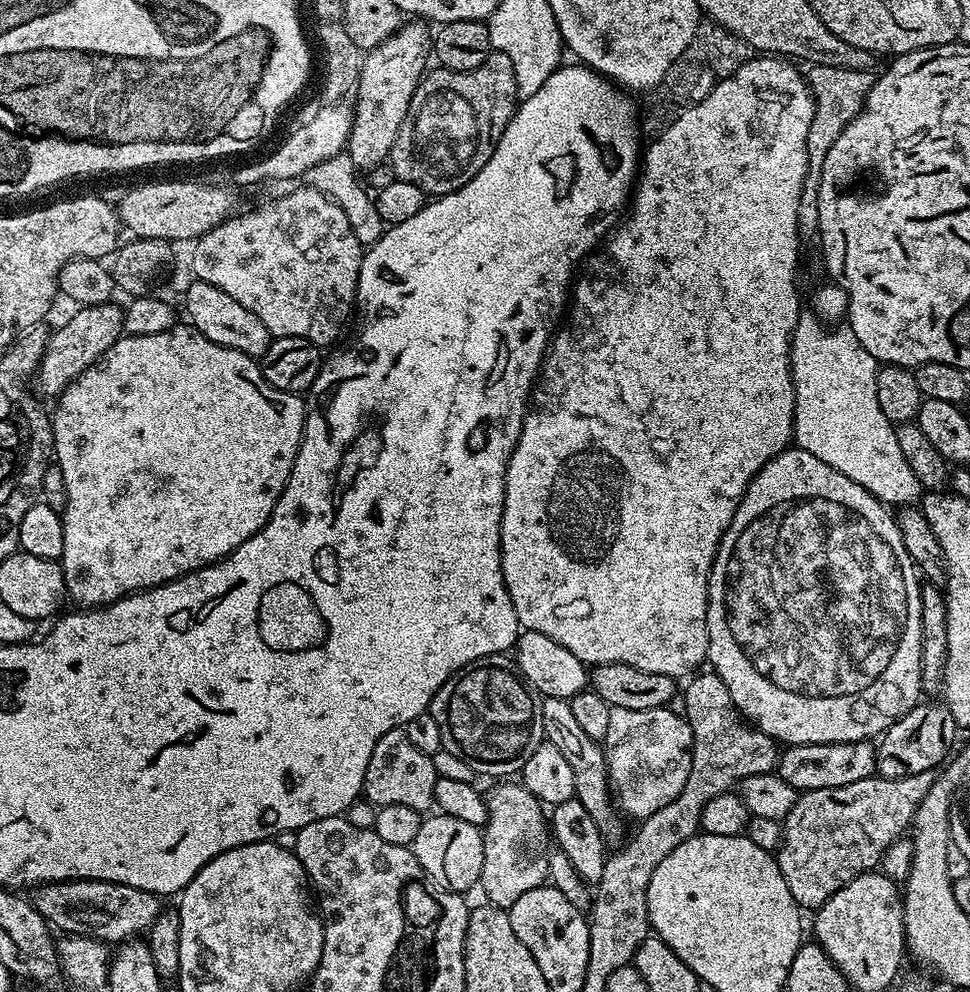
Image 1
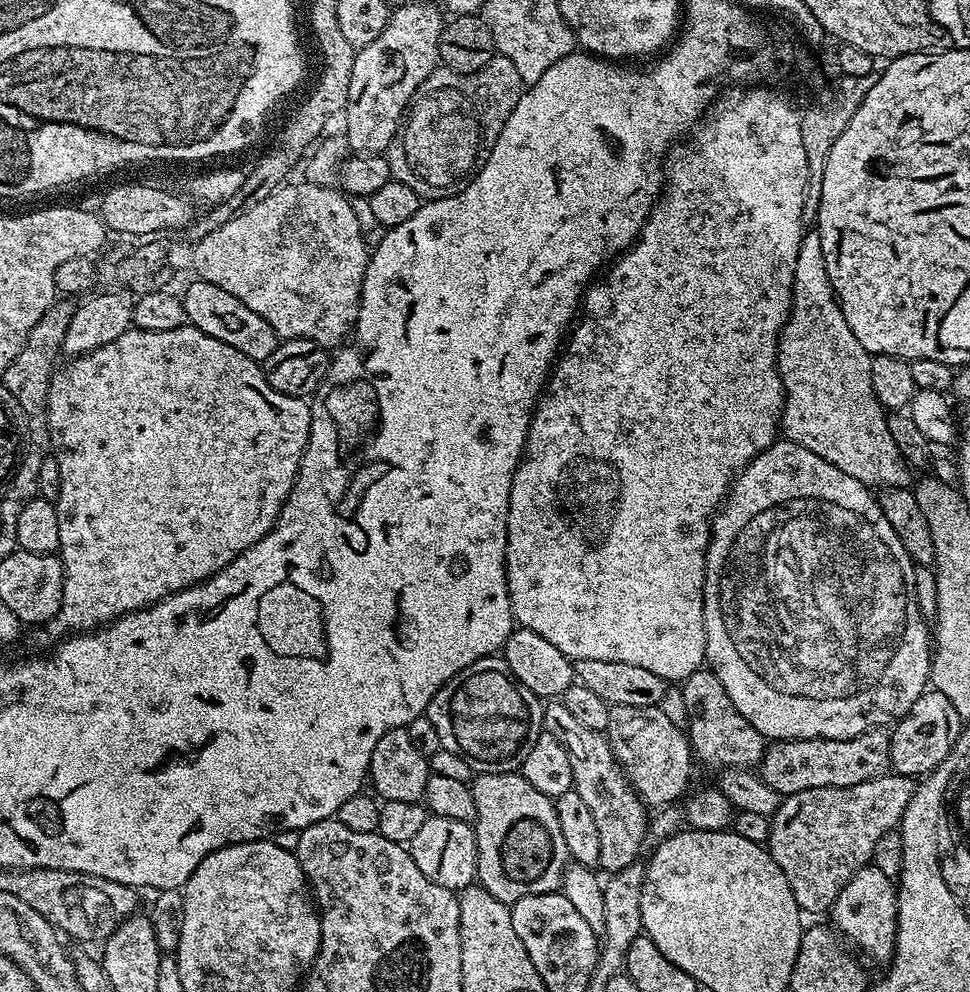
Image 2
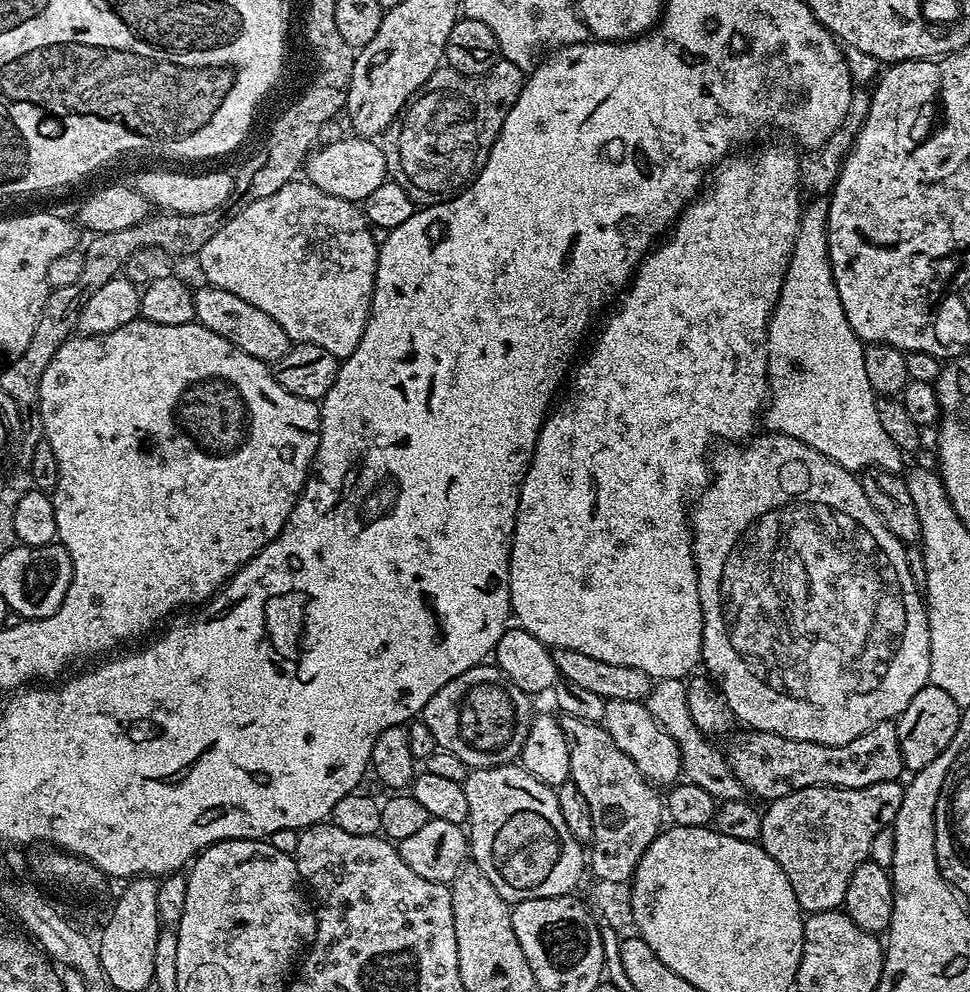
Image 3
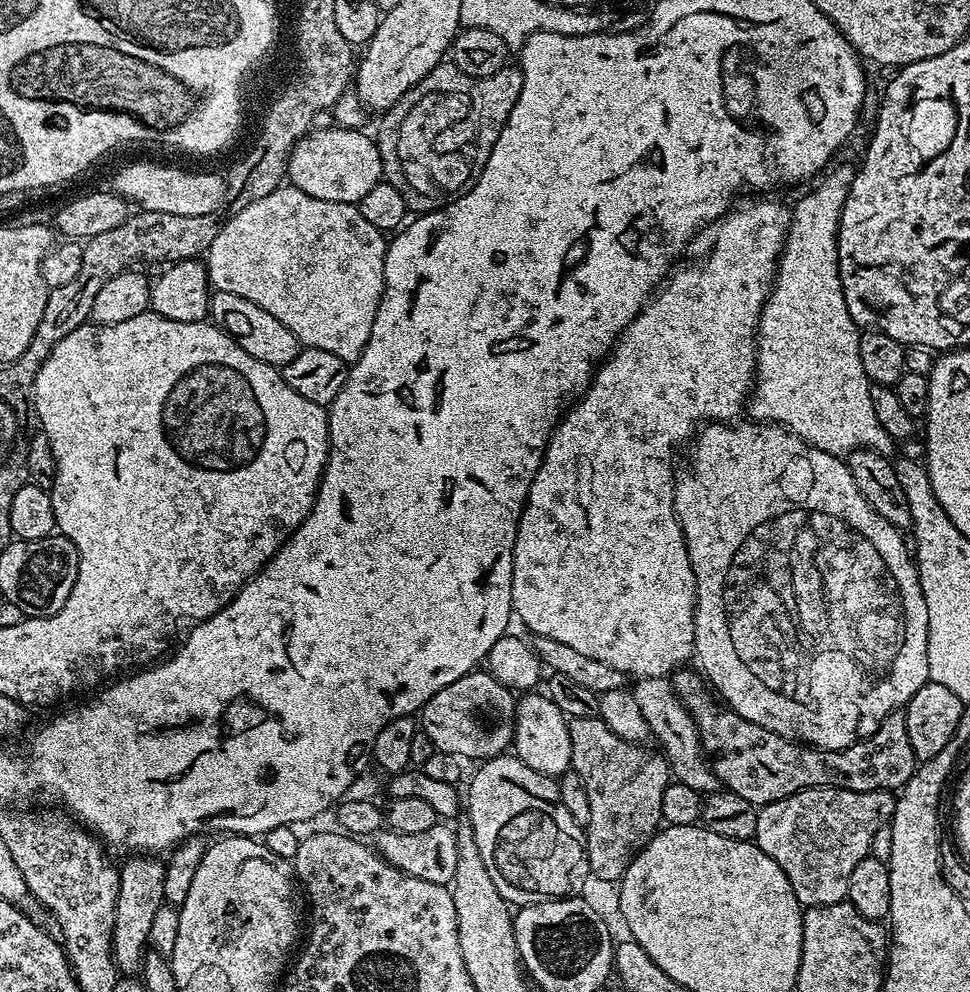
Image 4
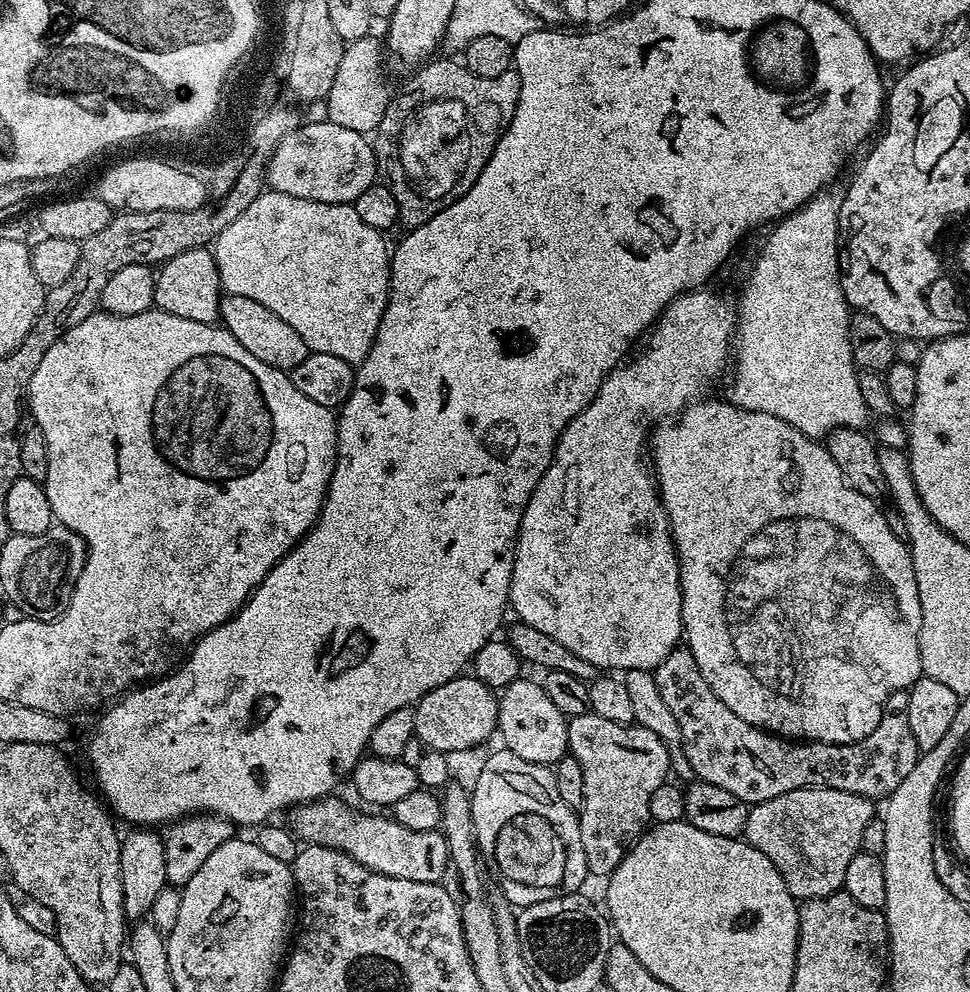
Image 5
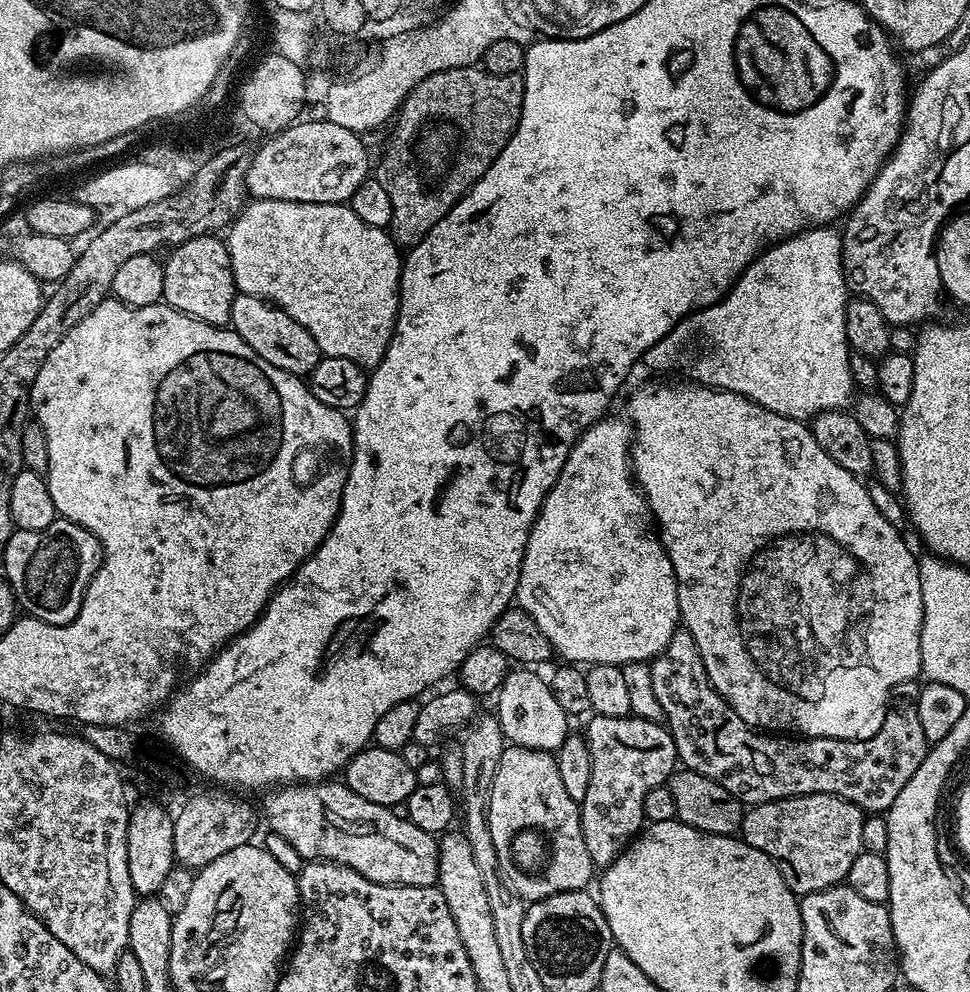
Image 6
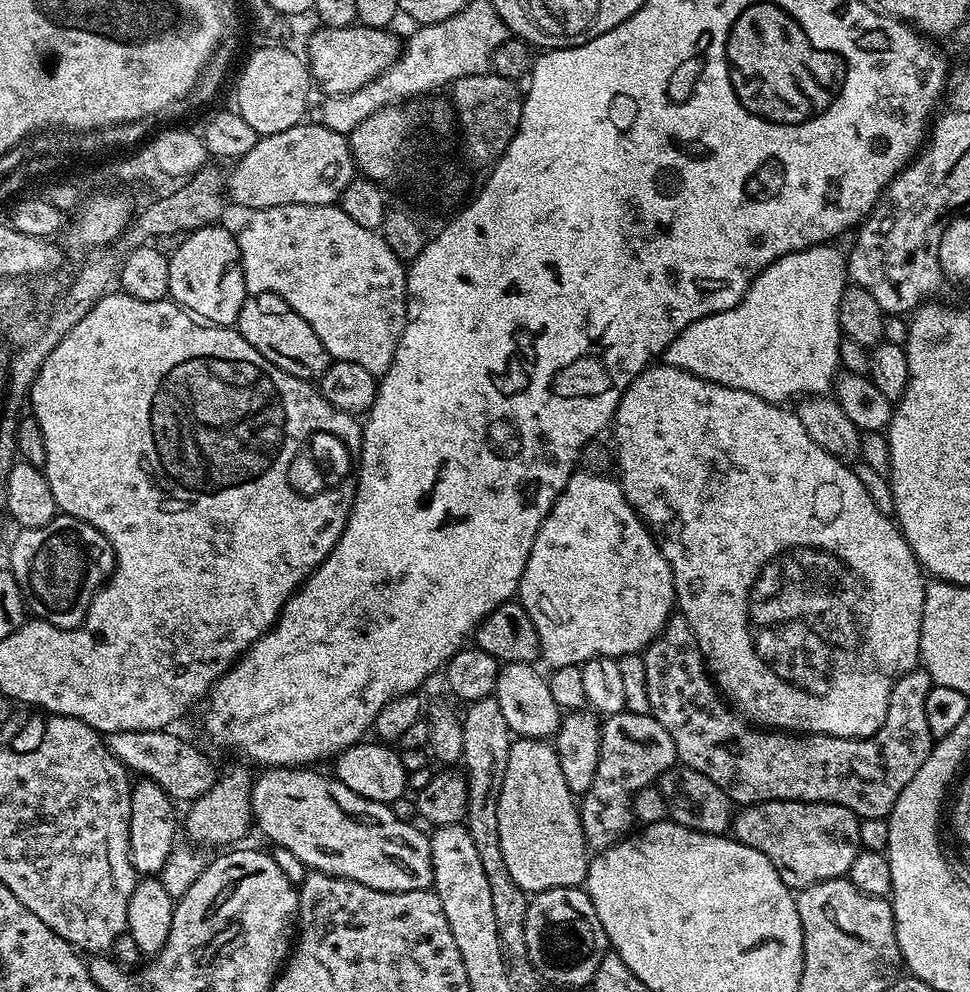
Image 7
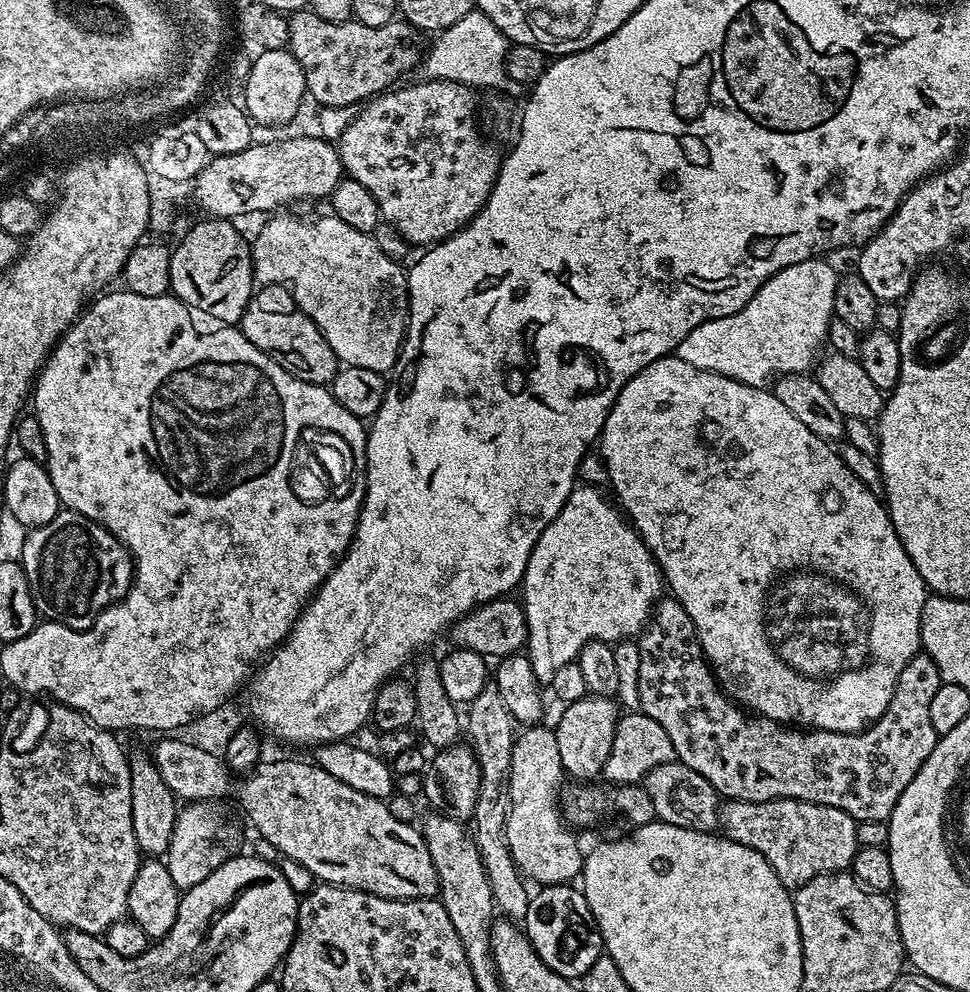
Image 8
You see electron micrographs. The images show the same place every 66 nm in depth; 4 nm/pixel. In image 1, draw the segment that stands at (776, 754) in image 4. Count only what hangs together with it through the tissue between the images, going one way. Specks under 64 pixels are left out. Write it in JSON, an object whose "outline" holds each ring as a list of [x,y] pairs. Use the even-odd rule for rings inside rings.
{"outline":[[[868,740],[838,742],[837,744],[790,744],[779,753],[778,775],[800,792],[822,790],[834,786],[850,786],[850,782],[862,782],[862,778],[876,772],[876,744]]]}

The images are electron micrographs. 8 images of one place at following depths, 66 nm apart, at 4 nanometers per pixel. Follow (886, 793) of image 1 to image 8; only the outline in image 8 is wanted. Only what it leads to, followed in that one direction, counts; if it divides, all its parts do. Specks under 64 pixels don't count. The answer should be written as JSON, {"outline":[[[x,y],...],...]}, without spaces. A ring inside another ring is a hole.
{"outline":[[[725,799],[720,806],[720,828],[728,839],[742,846],[750,846],[770,862],[774,874],[784,887],[795,890],[810,878],[823,872],[843,872],[851,865],[858,847],[856,825],[850,814],[834,806],[815,804],[805,800],[749,800]]]}

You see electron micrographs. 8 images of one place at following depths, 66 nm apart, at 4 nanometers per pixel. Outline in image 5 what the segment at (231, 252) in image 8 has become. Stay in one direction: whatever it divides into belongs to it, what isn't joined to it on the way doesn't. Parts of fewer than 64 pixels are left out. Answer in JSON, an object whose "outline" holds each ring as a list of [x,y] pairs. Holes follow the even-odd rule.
{"outline":[[[207,247],[191,248],[164,261],[156,277],[155,307],[194,322],[216,324],[220,315],[222,289],[216,257]]]}

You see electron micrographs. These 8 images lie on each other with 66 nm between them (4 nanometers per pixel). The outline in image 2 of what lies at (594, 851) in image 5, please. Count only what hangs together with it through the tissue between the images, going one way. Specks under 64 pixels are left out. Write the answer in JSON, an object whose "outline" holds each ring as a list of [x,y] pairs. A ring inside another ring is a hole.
{"outline":[[[563,702],[544,704],[544,728],[562,742],[570,758],[572,787],[578,794],[582,794],[598,826],[599,867],[611,874],[637,863],[639,856],[636,855],[644,844],[644,835],[647,837],[650,832],[650,812],[632,788],[624,767],[616,761],[607,735],[582,726],[568,713]]]}

